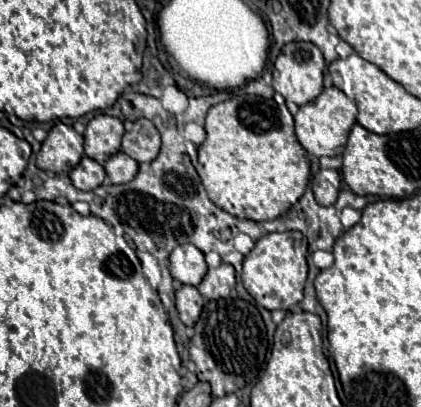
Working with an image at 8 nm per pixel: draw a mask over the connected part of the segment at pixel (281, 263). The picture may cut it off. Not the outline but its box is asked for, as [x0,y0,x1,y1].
[242,230,308,310]

